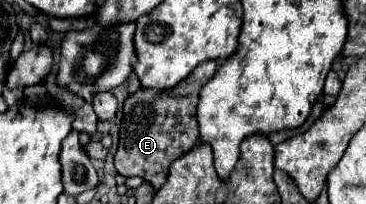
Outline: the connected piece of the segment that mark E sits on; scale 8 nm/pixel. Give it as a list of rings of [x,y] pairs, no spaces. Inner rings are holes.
[[[213,60],[201,62],[185,80],[169,90],[141,88],[125,100],[119,148],[115,154],[115,168],[123,176],[141,176],[155,188],[161,188],[167,180],[169,166],[181,152],[191,150],[199,142],[197,102],[201,88],[215,74],[217,64]]]

